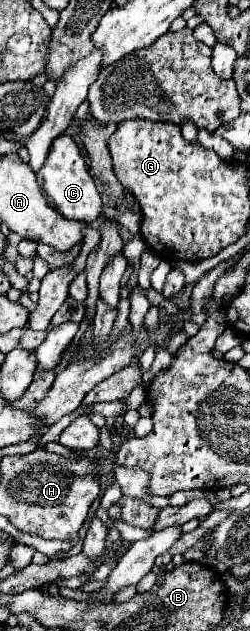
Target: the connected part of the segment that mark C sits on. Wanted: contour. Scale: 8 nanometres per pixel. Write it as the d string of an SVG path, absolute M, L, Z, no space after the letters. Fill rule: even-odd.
M59 135L55 139L45 165L39 169L37 175L41 175L41 179L43 179L43 191L47 195L49 205L55 207L63 217L77 219L83 223L93 223L99 219L99 215L103 211L101 195L97 191L93 177L89 175L85 157L81 155L77 143L69 135Z

